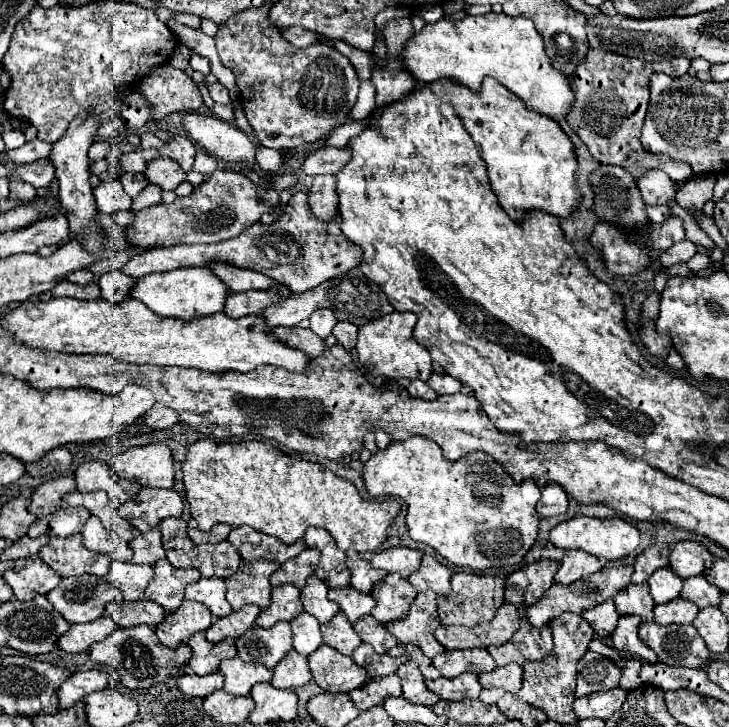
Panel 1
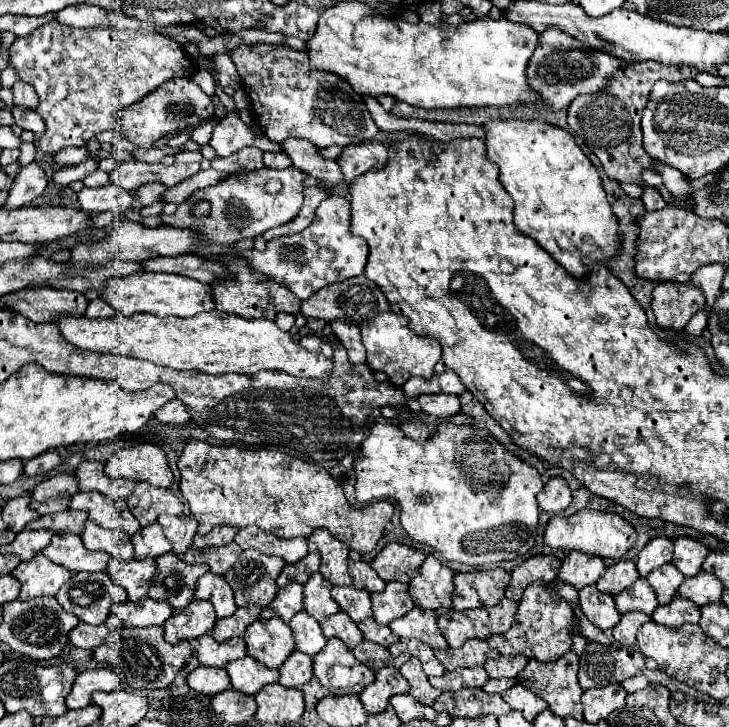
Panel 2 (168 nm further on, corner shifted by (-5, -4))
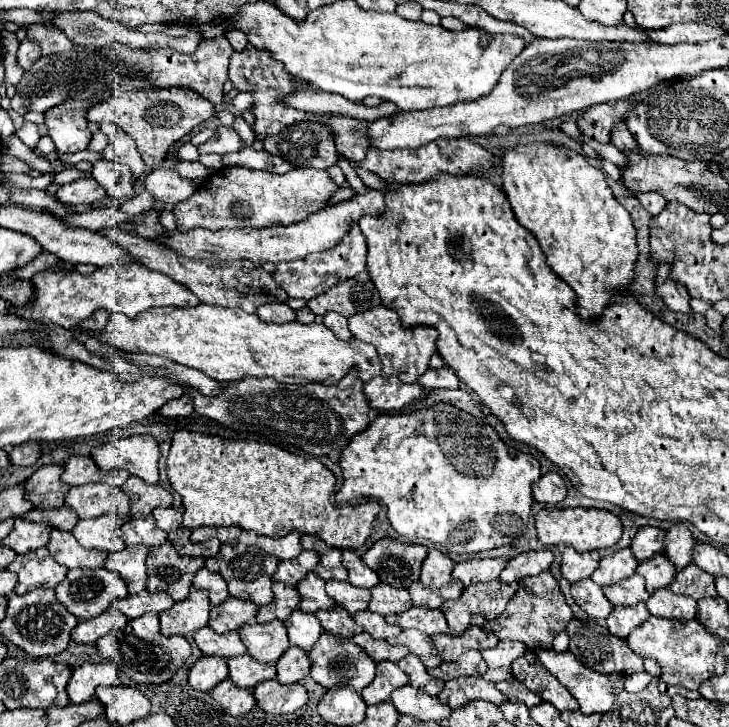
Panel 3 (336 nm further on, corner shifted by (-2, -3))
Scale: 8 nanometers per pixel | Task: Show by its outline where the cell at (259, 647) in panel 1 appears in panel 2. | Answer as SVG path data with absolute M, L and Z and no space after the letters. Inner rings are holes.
M271 618L269 622L253 622L245 630L243 640L247 644L247 654L273 670L277 670L295 650L291 628L281 622L281 618Z

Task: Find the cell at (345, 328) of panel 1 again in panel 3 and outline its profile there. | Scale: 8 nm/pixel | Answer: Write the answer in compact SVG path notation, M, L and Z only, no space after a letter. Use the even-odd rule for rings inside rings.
M330 311L330 313L326 313L324 315L324 325L338 337L338 339L350 339L352 337L352 333L348 331L348 319L346 317L342 317L340 313L334 313L334 311Z

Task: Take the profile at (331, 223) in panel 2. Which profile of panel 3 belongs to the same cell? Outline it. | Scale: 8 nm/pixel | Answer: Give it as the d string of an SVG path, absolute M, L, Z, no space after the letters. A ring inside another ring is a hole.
M354 225L350 229L350 233L342 239L340 245L336 245L334 249L328 249L326 253L312 253L310 257L284 263L284 267L280 267L274 273L274 279L290 297L300 297L300 299L308 301L308 299L314 299L314 297L326 293L326 289L338 285L350 277L356 277L364 269L366 269L366 239L364 239L360 227Z

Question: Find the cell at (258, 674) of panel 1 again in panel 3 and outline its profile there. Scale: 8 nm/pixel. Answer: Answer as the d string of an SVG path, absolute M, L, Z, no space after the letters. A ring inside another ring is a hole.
M250 655L242 657L230 657L228 659L228 669L230 669L230 679L244 689L252 689L254 685L276 679L276 667L270 663L258 663Z

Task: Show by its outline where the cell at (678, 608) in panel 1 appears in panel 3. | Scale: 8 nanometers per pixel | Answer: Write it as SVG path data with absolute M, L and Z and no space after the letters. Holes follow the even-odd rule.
M658 589L646 601L646 607L652 615L664 619L694 619L696 617L696 601L690 597L678 597L670 593L670 589Z

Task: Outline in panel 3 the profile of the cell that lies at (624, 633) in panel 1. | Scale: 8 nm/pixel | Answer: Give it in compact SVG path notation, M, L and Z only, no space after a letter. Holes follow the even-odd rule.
M638 603L638 605L632 605L632 607L614 607L610 617L606 619L606 623L608 623L608 629L610 629L612 635L626 639L626 635L634 627L642 625L648 617L650 617L650 611L646 609L646 605Z

